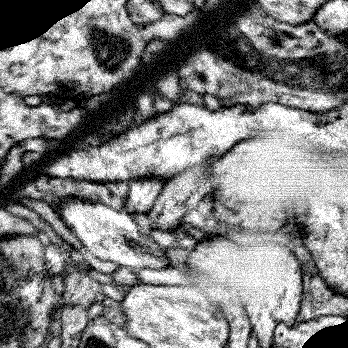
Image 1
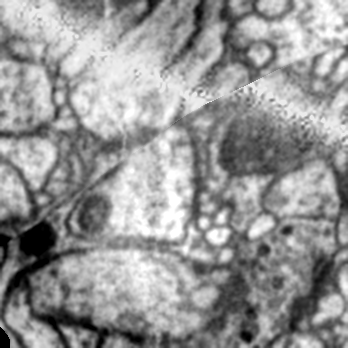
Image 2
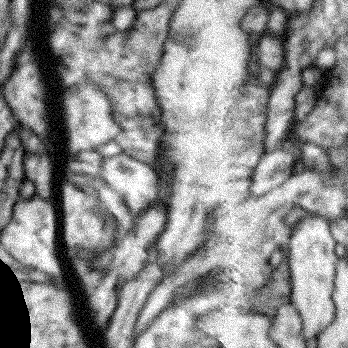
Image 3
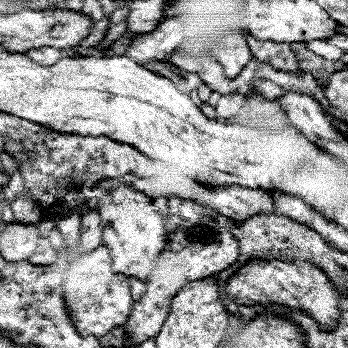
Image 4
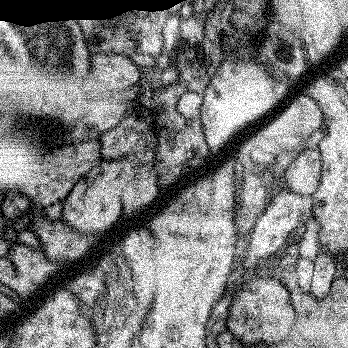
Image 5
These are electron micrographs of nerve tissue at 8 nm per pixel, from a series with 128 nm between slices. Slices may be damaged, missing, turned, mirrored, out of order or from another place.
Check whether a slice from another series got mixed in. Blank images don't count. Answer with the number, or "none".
none

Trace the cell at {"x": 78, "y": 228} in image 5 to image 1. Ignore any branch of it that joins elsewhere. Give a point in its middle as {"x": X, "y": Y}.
{"x": 118, "y": 237}

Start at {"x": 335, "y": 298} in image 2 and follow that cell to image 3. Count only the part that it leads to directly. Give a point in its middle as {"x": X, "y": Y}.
{"x": 287, "y": 324}

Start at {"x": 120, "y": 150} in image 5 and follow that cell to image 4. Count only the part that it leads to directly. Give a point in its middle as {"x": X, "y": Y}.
{"x": 91, "y": 235}

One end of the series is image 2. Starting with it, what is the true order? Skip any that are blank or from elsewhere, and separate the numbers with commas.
2, 1, 3, 4, 5

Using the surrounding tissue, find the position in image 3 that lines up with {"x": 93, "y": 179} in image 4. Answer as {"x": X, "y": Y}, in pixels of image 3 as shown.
{"x": 98, "y": 98}

